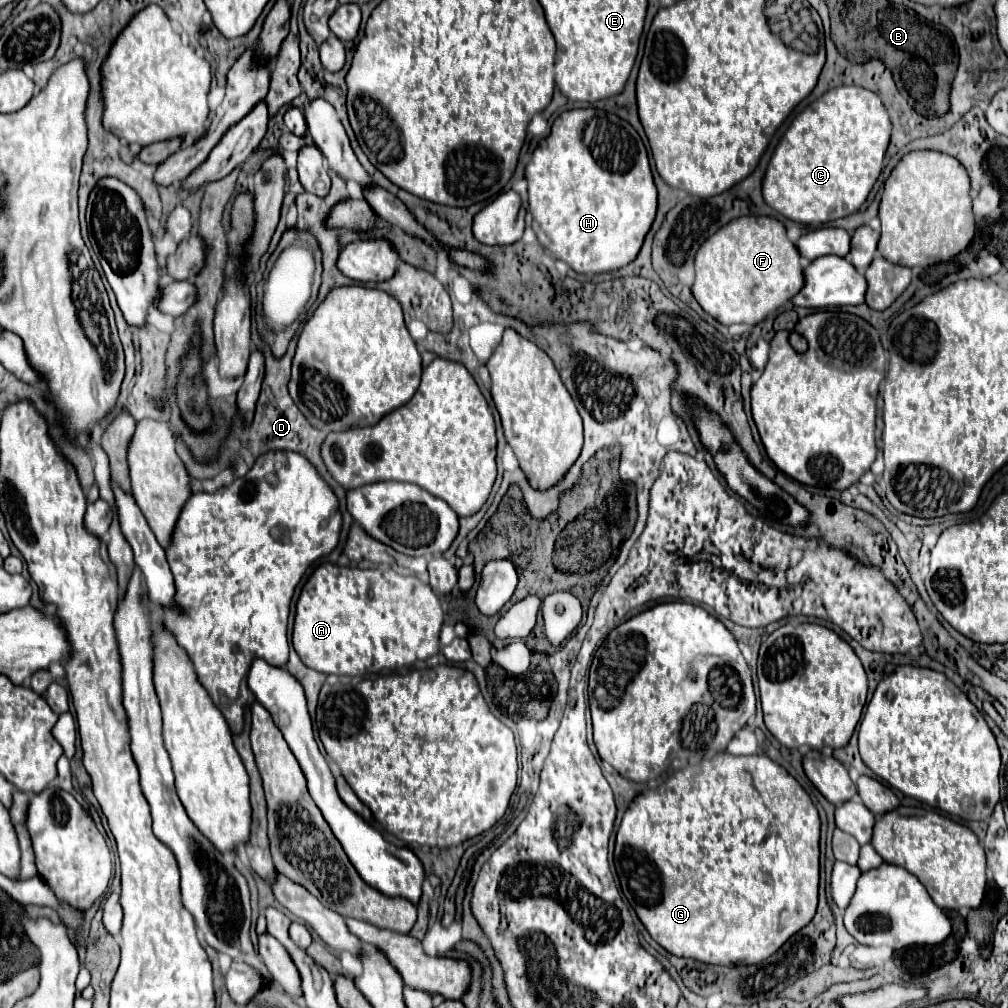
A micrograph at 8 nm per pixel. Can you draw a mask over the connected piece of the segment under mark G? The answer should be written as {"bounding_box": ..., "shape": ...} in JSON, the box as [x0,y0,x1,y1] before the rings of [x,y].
{"bounding_box":[614,751,820,965],"shape":[[[726,751],[716,753],[712,759],[704,759],[698,765],[688,765],[668,777],[656,789],[646,789],[632,799],[628,805],[622,823],[616,833],[616,851],[614,851],[614,867],[620,877],[622,893],[626,895],[628,903],[634,907],[638,919],[644,923],[650,937],[662,945],[668,953],[676,957],[690,957],[702,963],[716,963],[716,965],[736,965],[736,963],[756,963],[768,959],[792,933],[800,931],[816,913],[818,905],[818,857],[820,857],[820,817],[816,807],[812,805],[806,791],[800,783],[778,763],[768,759],[766,755],[748,755],[736,757]]]}

